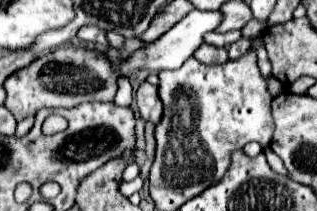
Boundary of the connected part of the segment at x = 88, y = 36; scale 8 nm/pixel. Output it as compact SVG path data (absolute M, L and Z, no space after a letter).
M94 26L80 28L80 30L78 30L78 38L84 40L84 42L96 42L96 44L104 44L104 46L108 46L108 40L106 40L102 28L94 28Z

